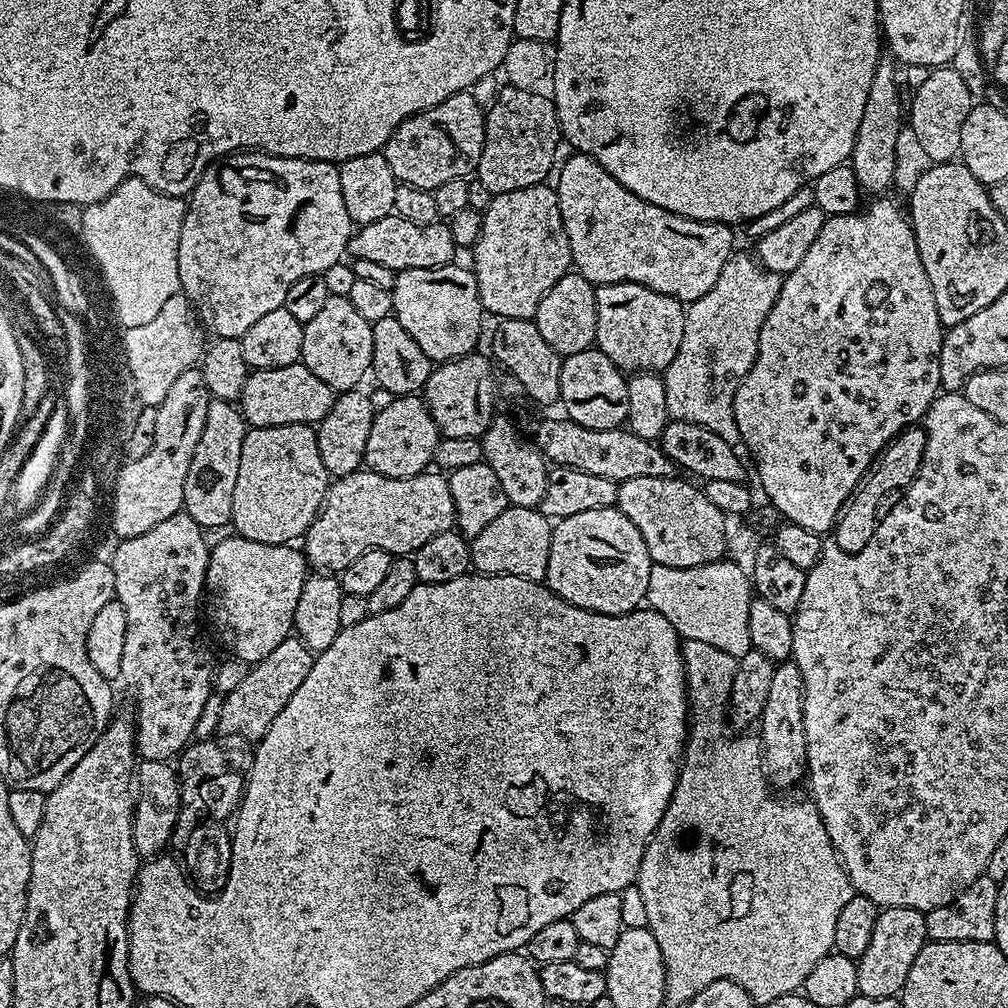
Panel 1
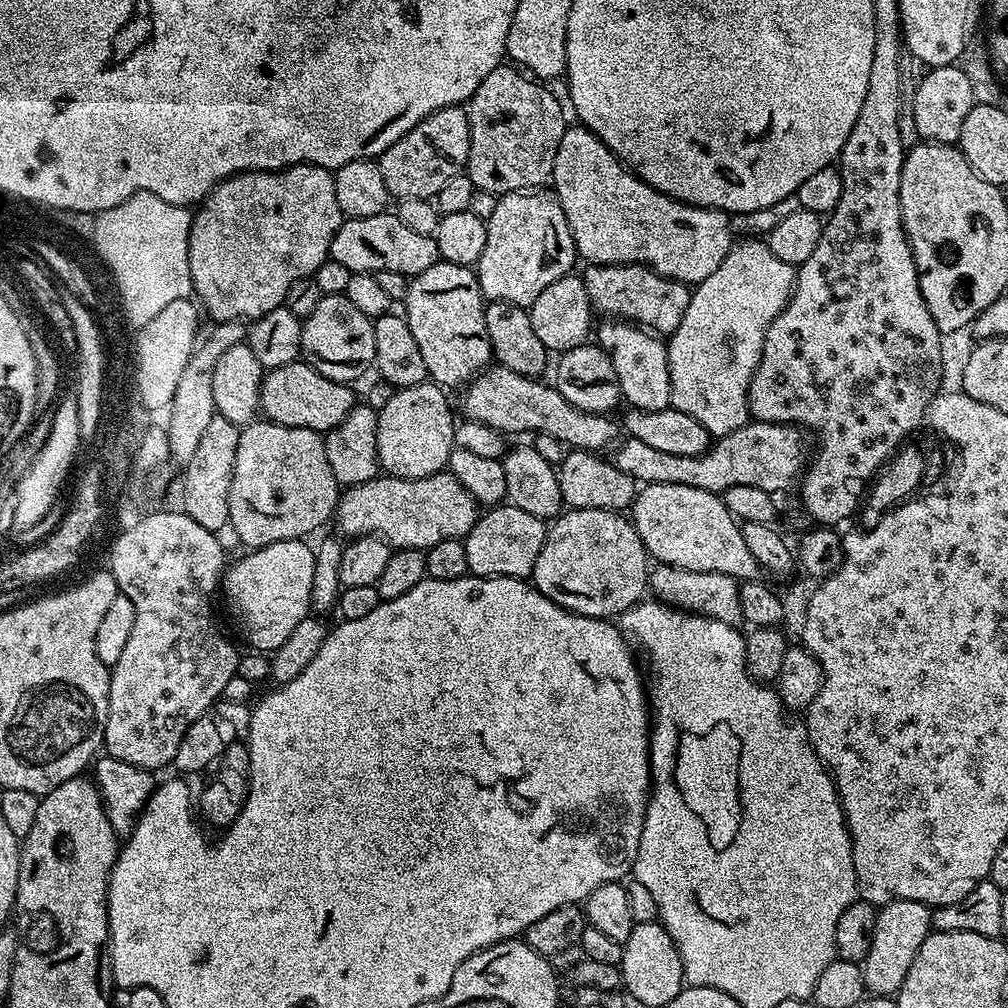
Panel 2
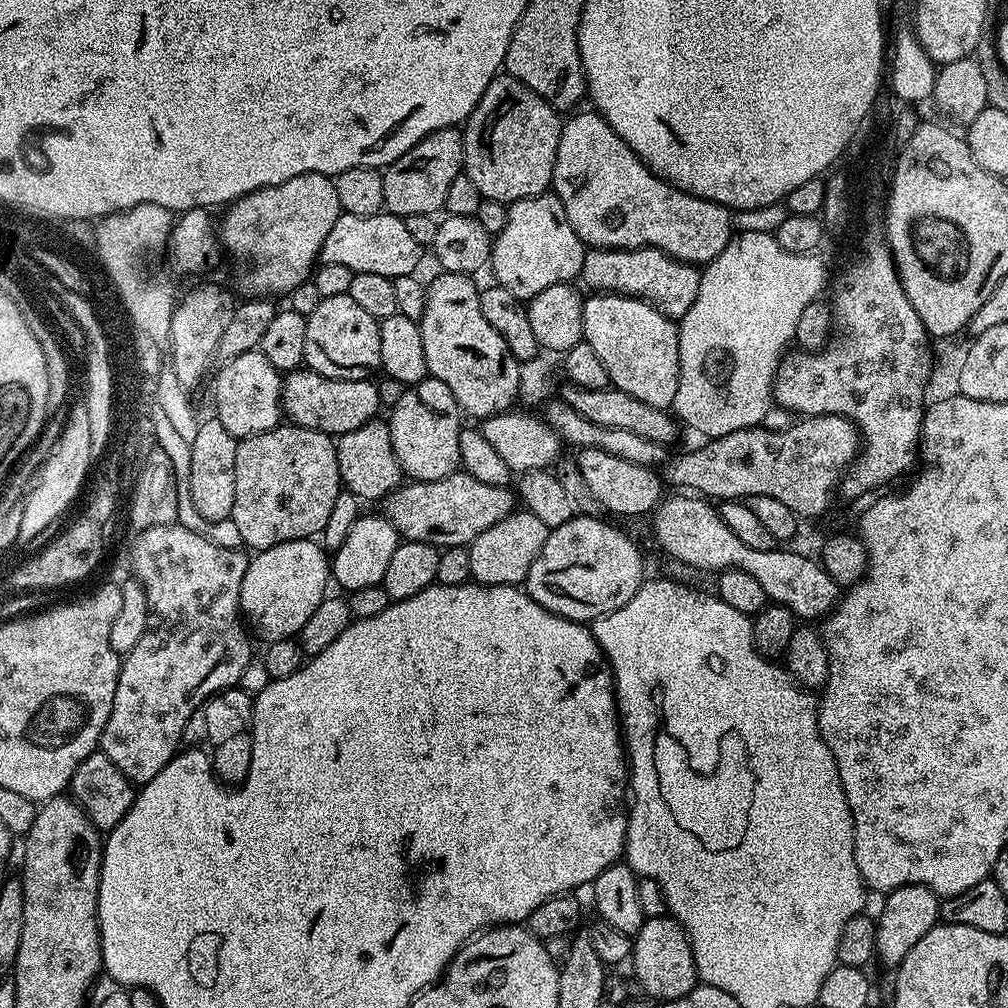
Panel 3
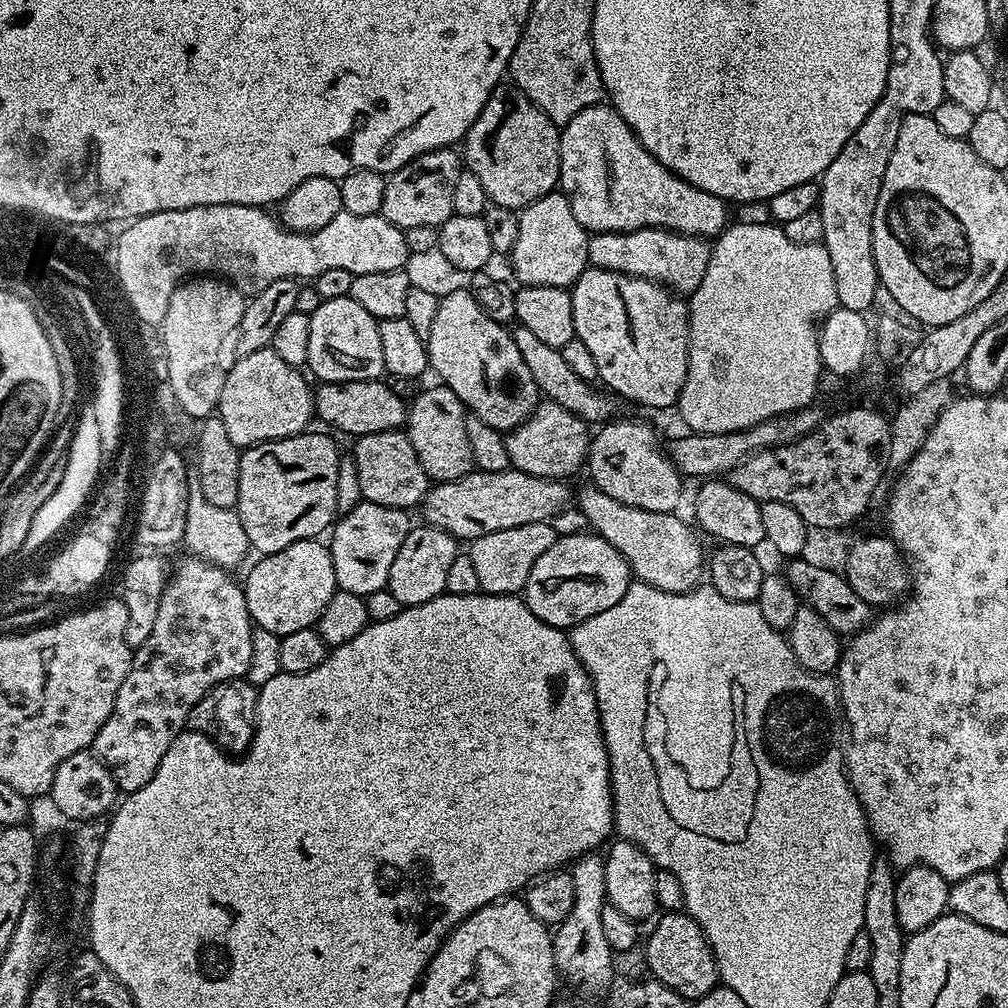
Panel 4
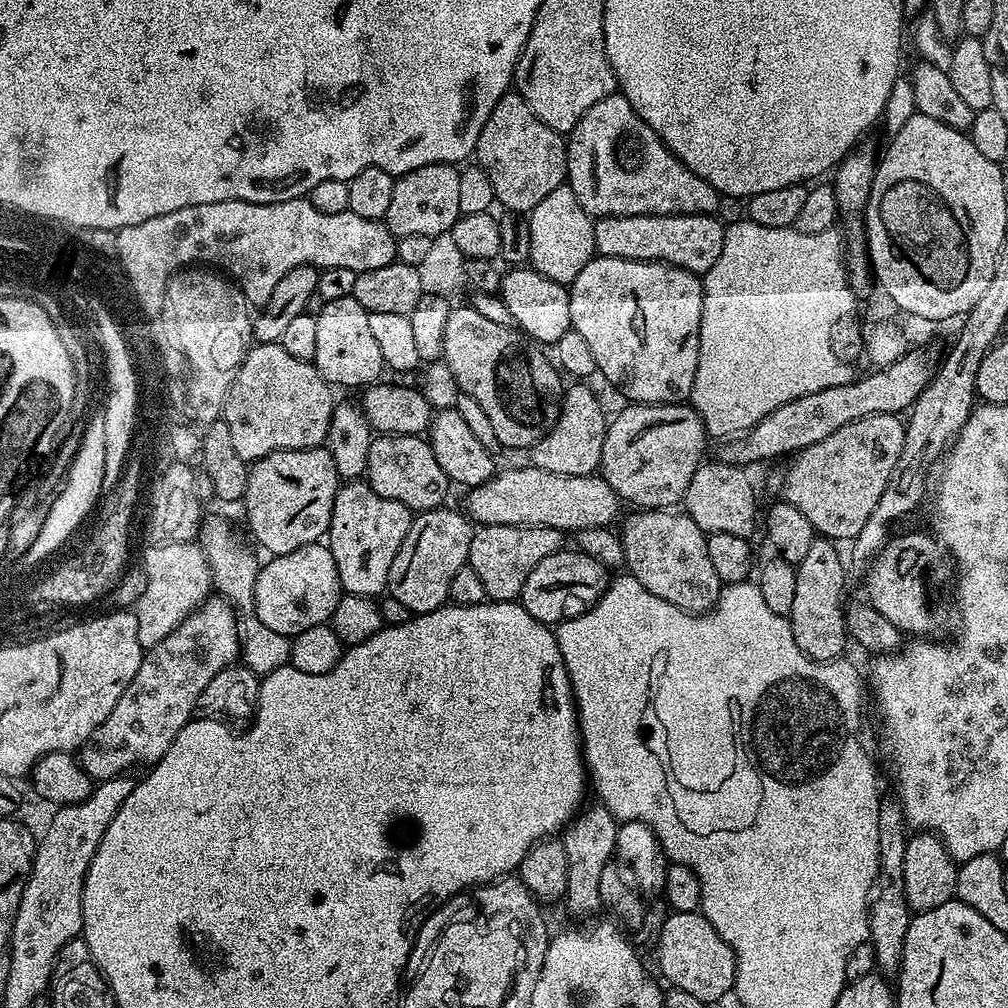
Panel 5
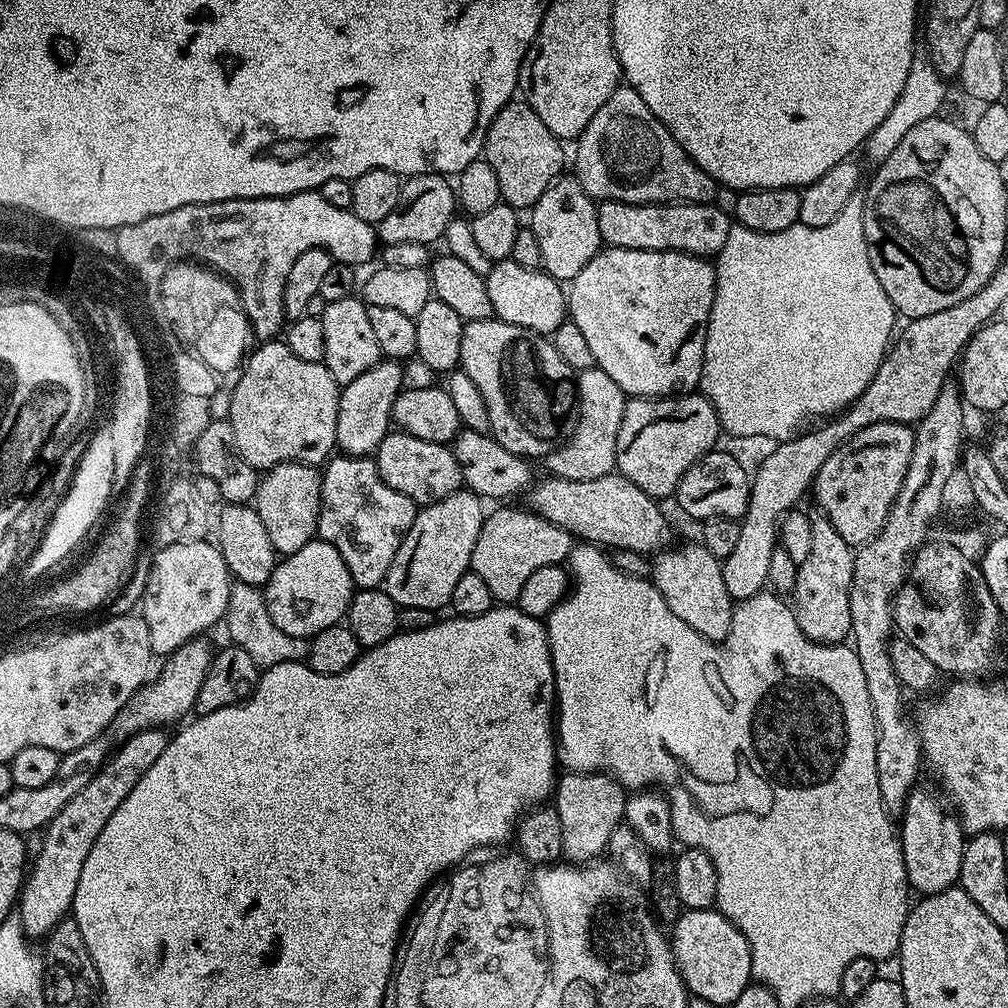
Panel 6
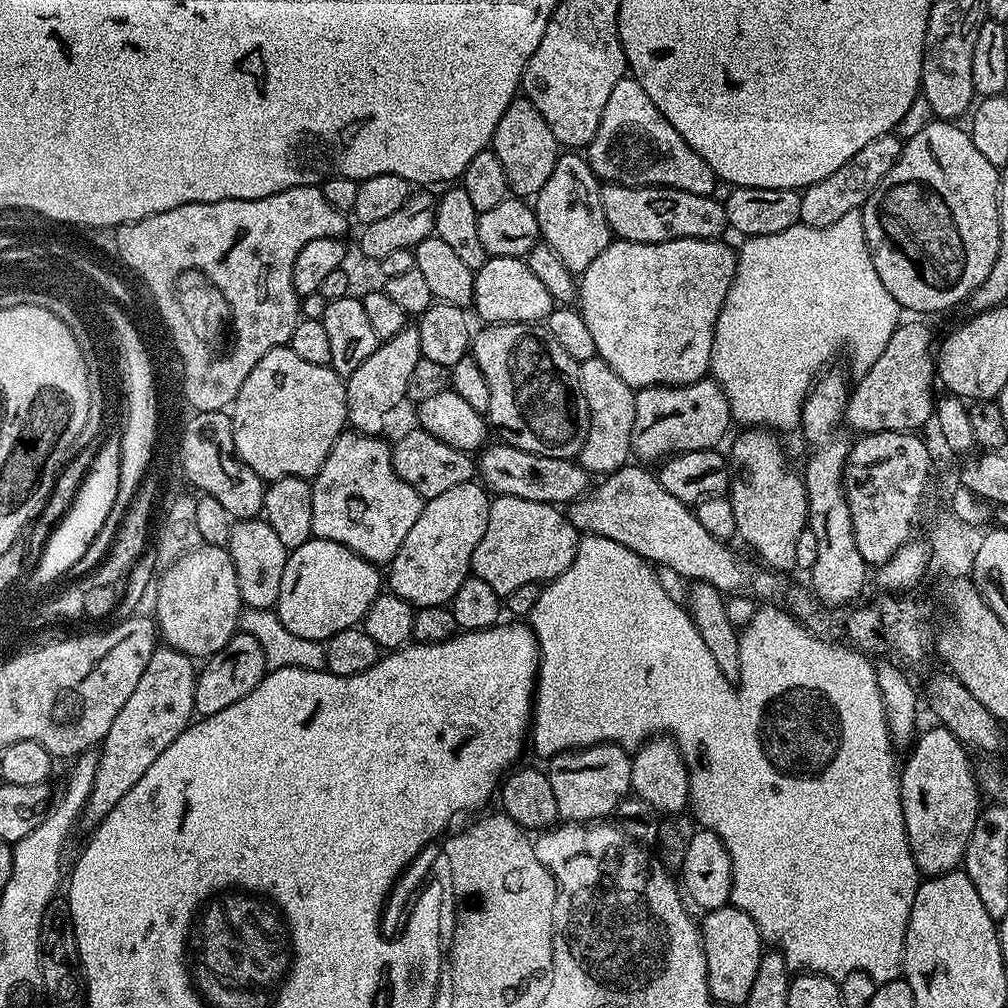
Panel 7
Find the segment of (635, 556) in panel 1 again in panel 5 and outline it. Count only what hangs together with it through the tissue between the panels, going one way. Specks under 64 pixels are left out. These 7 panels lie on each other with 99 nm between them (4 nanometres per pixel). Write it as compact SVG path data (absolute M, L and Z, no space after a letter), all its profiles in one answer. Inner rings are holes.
M561 550L550 554L550 558L542 558L542 562L530 570L530 578L526 578L526 586L522 586L520 591L518 603L539 624L559 626L570 618L578 618L587 608L600 601L601 594L609 586L609 569L585 552L568 551Z

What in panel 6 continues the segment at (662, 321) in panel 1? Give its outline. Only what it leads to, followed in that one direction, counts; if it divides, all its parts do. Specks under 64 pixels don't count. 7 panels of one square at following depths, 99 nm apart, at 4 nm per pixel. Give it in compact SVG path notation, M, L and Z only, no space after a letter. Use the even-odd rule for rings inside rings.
M605 200L597 207L598 230L601 241L610 248L630 250L654 250L655 252L685 252L691 256L715 257L726 246L726 234L730 234L734 220L717 204L627 204L617 200Z

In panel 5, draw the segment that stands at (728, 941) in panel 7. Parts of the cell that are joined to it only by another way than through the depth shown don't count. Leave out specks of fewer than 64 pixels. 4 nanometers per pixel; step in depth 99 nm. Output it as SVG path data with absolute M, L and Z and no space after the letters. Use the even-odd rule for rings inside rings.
M699 911L672 912L662 926L662 934L656 939L656 964L669 981L671 987L686 990L694 998L702 998L705 1006L712 1006L715 1000L731 993L736 987L736 959L734 950L710 926L710 922Z

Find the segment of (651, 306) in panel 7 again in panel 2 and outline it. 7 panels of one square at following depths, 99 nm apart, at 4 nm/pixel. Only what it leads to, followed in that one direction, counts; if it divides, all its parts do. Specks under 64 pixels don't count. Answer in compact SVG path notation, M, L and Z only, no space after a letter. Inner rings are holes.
M604 322L594 332L601 348L614 362L614 374L618 374L620 394L633 409L661 411L672 403L668 346L659 335L632 322Z

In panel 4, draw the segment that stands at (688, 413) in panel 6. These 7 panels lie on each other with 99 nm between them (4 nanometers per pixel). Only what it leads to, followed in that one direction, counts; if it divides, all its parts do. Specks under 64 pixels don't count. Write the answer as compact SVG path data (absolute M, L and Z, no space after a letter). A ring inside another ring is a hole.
M616 420L613 424L605 423L600 433L591 437L588 446L586 472L592 475L591 483L604 494L610 495L615 501L624 502L628 506L641 510L675 513L680 504L680 495L684 492L685 481L680 471L672 465L667 451L656 441L656 432L648 424L640 420Z

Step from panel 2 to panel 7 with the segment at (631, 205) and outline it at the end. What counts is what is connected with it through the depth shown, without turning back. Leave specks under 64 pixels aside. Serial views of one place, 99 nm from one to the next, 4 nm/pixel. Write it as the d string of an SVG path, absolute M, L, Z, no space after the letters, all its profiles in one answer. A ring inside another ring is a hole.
M631 78L620 80L610 93L606 110L602 110L602 118L598 122L598 134L594 134L587 146L586 159L597 180L604 184L621 184L627 188L673 188L686 190L686 194L711 196L718 182L716 172L710 170L708 163L698 158L690 146L686 146L682 134L678 134L678 130L674 130L674 126L662 118L658 106L650 102L646 90L642 90L642 86L638 86L638 82Z

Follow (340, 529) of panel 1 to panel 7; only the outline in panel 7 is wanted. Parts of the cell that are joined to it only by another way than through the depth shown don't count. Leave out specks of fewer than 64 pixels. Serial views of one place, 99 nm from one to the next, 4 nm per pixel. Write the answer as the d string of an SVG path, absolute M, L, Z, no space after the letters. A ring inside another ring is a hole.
M629 462L617 472L603 477L597 488L595 485L572 501L570 519L573 526L589 536L622 542L622 546L634 550L634 554L649 564L678 570L685 580L709 584L723 594L749 592L756 598L775 594L777 573L761 570L755 563L752 565L750 561L743 560L731 548L731 543L714 538L714 534L709 534L702 527L702 522L698 522L695 511L689 505L678 502L674 494L669 494L660 484L655 471L647 472L644 468L647 467Z

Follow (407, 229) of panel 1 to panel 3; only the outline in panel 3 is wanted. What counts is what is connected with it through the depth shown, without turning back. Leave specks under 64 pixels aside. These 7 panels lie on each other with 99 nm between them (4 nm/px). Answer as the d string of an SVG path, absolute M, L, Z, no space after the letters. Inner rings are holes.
M346 212L340 215L338 222L334 222L330 234L326 234L326 242L322 242L319 263L335 262L337 266L350 266L354 273L365 272L396 277L417 271L420 252L422 245L414 242L401 217L391 214L355 216Z

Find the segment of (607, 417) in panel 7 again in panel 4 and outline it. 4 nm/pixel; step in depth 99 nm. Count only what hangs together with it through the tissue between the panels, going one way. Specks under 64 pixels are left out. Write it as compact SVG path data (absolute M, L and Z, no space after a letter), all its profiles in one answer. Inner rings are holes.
M552 400L537 404L536 411L504 437L511 467L538 478L563 481L585 467L590 443L590 424Z

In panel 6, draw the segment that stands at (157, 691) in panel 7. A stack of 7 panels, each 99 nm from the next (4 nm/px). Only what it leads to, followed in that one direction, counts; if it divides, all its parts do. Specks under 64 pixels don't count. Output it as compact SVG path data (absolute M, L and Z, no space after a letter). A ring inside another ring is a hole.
M147 728L119 741L118 747L109 755L98 774L94 774L88 785L78 794L74 794L74 798L70 798L70 802L66 802L66 806L62 806L60 813L43 829L44 841L41 842L37 854L35 851L34 861L18 901L20 925L28 937L47 937L54 925L65 920L71 913L74 890L78 890L82 865L85 864L94 842L98 842L102 826L110 822L110 817L114 810L118 810L118 806L122 806L126 794L130 794L134 786L138 786L138 778L142 778L142 774L146 774L146 770L150 770L150 766L158 762L158 757L162 755L162 750L166 750L169 739L167 731Z

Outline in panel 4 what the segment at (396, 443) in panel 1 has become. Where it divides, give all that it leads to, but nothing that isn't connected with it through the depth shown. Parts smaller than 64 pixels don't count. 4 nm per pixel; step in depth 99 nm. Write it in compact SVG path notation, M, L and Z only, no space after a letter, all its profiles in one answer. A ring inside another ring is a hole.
M426 388L420 390L407 405L406 431L410 446L414 446L414 454L418 454L422 470L426 470L426 474L433 481L457 480L474 468L470 442L466 438L464 403L460 401L458 394L454 394L454 390L449 388Z

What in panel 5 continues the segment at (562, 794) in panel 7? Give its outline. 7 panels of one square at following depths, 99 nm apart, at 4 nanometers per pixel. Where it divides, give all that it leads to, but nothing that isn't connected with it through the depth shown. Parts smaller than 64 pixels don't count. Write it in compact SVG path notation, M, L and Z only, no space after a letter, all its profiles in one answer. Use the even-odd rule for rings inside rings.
M599 802L593 804L593 808L585 807L577 812L572 818L572 823L562 832L568 863L566 866L566 886L568 887L566 905L568 904L569 910L576 916L588 916L595 908L601 907L602 870L606 870L606 866L613 863L616 850L618 822L603 804Z

